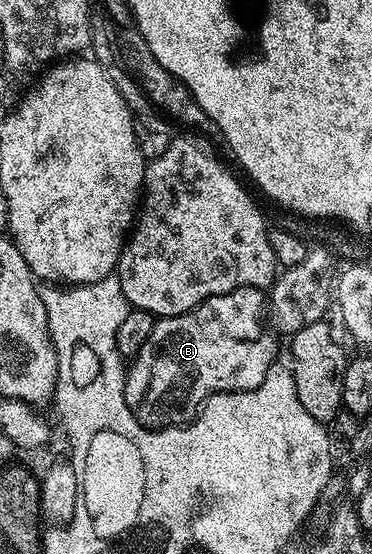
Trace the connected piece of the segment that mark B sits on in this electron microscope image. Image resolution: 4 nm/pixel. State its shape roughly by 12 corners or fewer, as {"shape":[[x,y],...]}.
{"shape":[[239,288],[157,319],[124,397],[184,426],[277,363],[266,296]]}

